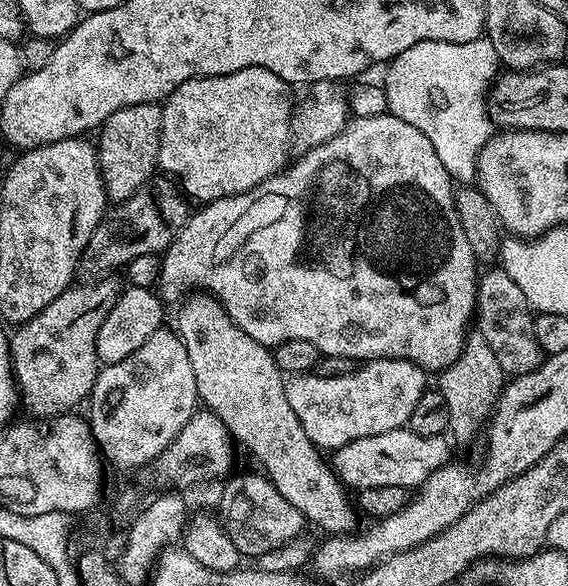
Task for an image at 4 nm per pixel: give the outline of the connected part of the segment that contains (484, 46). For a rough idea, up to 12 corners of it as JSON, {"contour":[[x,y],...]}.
{"contour":[[416,42],[389,61],[389,115],[450,177],[492,135],[496,46]]}

